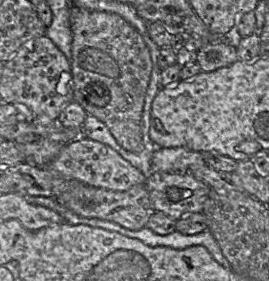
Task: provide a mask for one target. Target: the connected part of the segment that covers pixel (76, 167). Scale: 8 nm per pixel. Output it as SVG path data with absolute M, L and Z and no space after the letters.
M83 135L66 144L47 167L66 180L78 180L86 185L114 191L126 191L132 186L145 184L147 179L110 146Z

